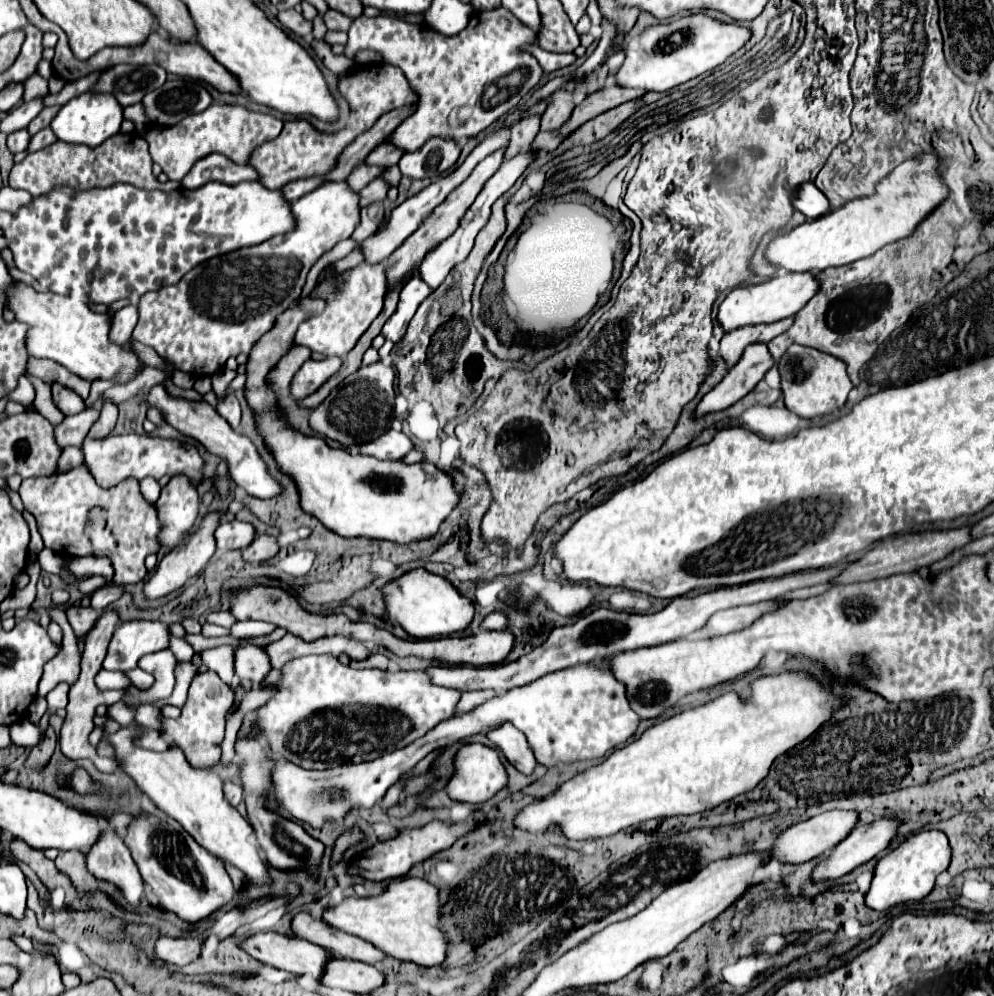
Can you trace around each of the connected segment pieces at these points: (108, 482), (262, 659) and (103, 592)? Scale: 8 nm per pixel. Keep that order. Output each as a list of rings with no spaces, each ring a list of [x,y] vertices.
[[[123,434],[123,436],[107,436],[103,440],[99,438],[85,438],[81,444],[83,450],[83,458],[85,458],[85,466],[89,468],[89,472],[93,474],[95,482],[101,484],[101,488],[113,488],[117,486],[121,480],[127,480],[129,476],[135,476],[137,480],[151,476],[155,480],[159,480],[161,476],[169,474],[187,474],[191,480],[197,480],[197,484],[201,482],[201,466],[203,460],[197,452],[197,448],[177,440],[163,440],[157,436],[149,436],[149,434]]]
[[[255,646],[237,648],[233,654],[233,668],[235,668],[235,676],[253,680],[255,684],[259,684],[271,670],[267,654]]]
[[[119,586],[99,588],[99,590],[91,596],[91,608],[103,610],[103,608],[107,608],[111,602],[115,602],[121,594],[123,594],[123,588],[119,588]]]

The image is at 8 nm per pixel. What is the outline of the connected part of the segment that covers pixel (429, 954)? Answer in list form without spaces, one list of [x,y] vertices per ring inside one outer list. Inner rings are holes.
[[[421,878],[393,880],[385,894],[373,898],[347,898],[341,906],[325,910],[323,920],[337,930],[359,936],[385,954],[421,966],[439,966],[447,960],[447,930],[441,922],[439,890]]]

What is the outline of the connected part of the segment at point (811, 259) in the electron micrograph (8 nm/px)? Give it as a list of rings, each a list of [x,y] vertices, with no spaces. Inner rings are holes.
[[[921,156],[917,160],[903,162],[877,184],[877,192],[873,196],[851,200],[845,206],[823,214],[821,218],[777,234],[763,252],[765,262],[777,270],[815,274],[867,258],[885,244],[913,234],[915,226],[947,196],[947,188],[937,172],[939,168],[941,160],[935,156]]]

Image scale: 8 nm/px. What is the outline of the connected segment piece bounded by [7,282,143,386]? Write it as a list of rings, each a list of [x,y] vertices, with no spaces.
[[[15,282],[7,296],[7,308],[15,312],[15,318],[19,322],[31,326],[27,344],[33,358],[53,360],[83,380],[109,380],[117,386],[129,384],[143,370],[141,360],[133,352],[111,342],[109,314],[97,314],[81,300],[51,292],[37,292],[23,282]]]

